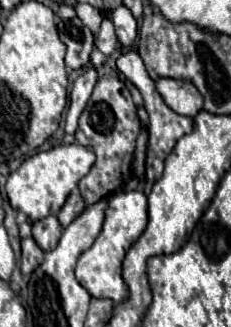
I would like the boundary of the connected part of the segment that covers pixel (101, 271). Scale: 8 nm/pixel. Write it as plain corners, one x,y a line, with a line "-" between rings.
139,189
133,191
121,191
109,197
105,207
105,221
99,237
95,243
79,257
75,267
77,281
89,291
91,297
111,299
115,303
123,301
129,295
129,289
121,275
121,263
127,253
127,249
141,237
141,233
147,227
147,195

